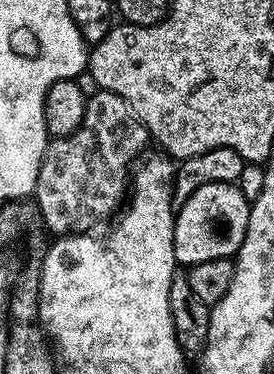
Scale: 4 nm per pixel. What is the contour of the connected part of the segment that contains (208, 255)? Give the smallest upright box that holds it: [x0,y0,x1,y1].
[175,183,251,268]

